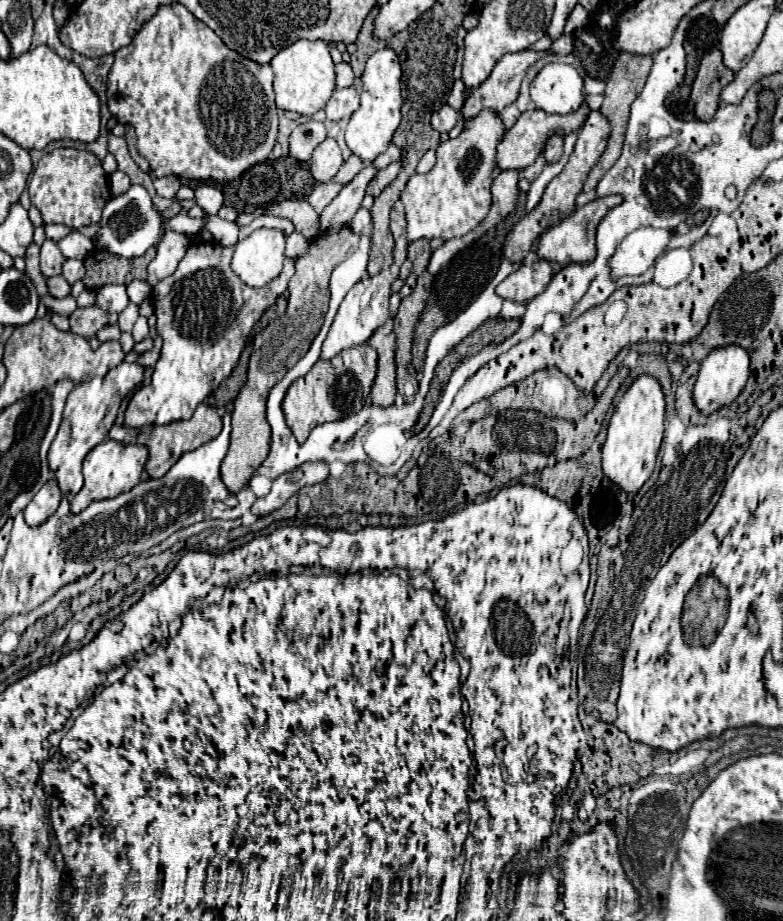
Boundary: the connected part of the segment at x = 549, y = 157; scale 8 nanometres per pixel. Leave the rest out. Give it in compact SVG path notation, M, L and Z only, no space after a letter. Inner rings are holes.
M552 135L546 143L546 149L544 149L544 157L548 163L552 161L558 161L562 155L562 137L560 135Z

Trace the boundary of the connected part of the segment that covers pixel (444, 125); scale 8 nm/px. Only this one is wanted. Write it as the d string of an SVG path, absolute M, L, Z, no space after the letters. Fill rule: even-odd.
M444 105L432 115L432 127L440 133L450 133L456 121L458 121L458 111L454 111L450 105Z

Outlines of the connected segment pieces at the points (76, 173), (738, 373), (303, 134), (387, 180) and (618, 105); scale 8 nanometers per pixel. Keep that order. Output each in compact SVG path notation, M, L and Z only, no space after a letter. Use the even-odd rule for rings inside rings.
M54 149L46 153L40 159L38 167L32 171L28 193L44 223L62 223L74 229L80 229L84 225L96 225L100 221L102 207L112 197L108 187L108 175L104 173L102 163L92 153L80 149Z
M726 345L726 347L714 349L700 365L700 373L698 373L698 379L694 385L694 395L692 395L696 407L704 415L710 415L710 413L718 411L720 407L730 405L744 389L748 375L750 375L750 357L748 357L746 349L742 349L740 345Z
M306 121L298 125L290 135L290 155L302 163L308 163L312 151L326 139L326 127L318 121Z
M396 161L396 163L392 163L392 165L388 165L388 167L384 167L384 169L380 169L378 171L378 175L370 181L370 185L368 185L368 189L366 189L366 193L368 195L372 195L372 197L378 197L394 179L396 179L396 175L398 175L398 171L400 171L400 161Z
M622 53L622 55L618 57L618 61L614 63L614 69L612 69L612 73L610 73L610 77L608 77L608 85L606 85L606 93L604 93L604 103L602 103L602 107L600 107L600 113L610 121L612 131L610 131L610 139L608 139L606 151L602 153L600 161L592 167L592 171L588 173L588 179L586 179L584 189L582 189L584 193L592 191L592 189L598 185L598 181L604 177L604 173L606 173L606 171L616 163L616 159L620 157L620 153L622 153L622 143L624 143L624 133L626 133L626 125L628 125L628 115L630 115L630 105L632 105L632 101L638 97L638 93L642 91L650 67L652 67L652 57L650 57L650 55L638 57L638 55L626 55L626 53Z

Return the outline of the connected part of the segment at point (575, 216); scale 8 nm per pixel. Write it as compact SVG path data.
M598 197L592 203L586 203L582 207L576 207L574 213L566 219L562 219L558 225L546 229L540 237L538 237L538 247L536 253L540 259L546 259L550 263L556 263L560 267L566 267L568 263L582 263L586 265L588 261L594 259L596 255L596 247L594 247L594 235L596 235L596 227L600 223L600 219L610 211L608 205L608 197Z

